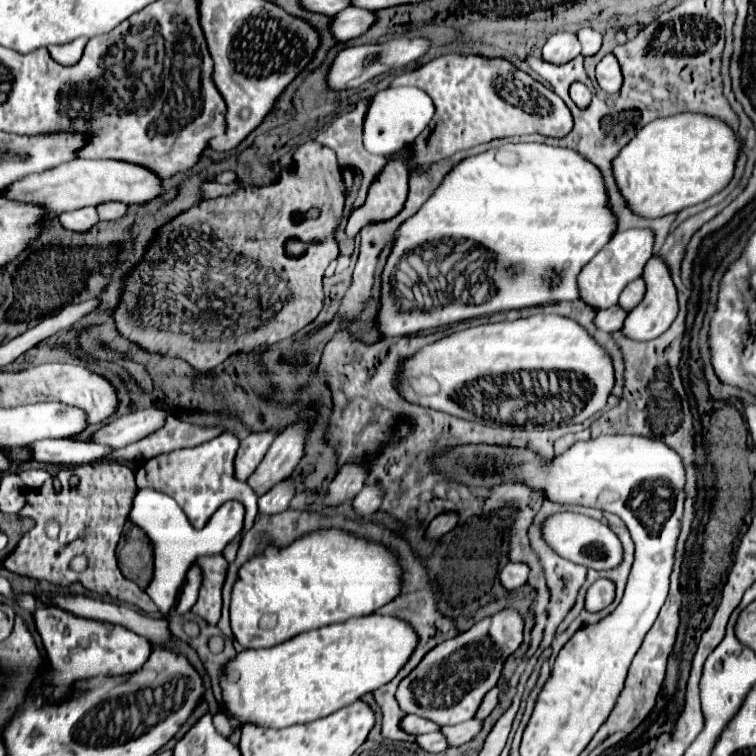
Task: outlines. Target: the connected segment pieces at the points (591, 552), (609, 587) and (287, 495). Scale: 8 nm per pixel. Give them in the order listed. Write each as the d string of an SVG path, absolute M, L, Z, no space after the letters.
M562 511L546 517L546 521L542 523L542 539L554 553L584 567L612 569L622 561L622 545L618 537L610 531L610 527L580 513Z
M598 579L590 585L586 593L586 609L588 611L600 611L608 607L614 601L614 581L610 579Z
M282 481L258 499L258 513L260 515L282 513L282 511L288 509L288 503L292 501L292 497L294 497L294 483L292 481Z

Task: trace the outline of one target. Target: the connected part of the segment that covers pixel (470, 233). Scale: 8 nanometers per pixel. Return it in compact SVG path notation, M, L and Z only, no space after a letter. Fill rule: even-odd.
M504 143L480 155L466 157L442 179L442 183L436 187L432 197L396 229L392 253L388 255L382 273L376 329L382 337L396 337L396 335L418 333L424 329L436 329L442 325L452 325L464 319L482 317L496 311L544 305L544 301L574 301L578 299L576 277L580 269L612 239L614 231L616 231L616 219L612 211L606 207L606 193L600 171L590 161L584 161L584 157L580 157L576 151L542 145L542 143ZM443 238L474 241L492 255L488 257L492 259L490 261L492 269L488 269L488 279L494 285L494 293L482 305L470 305L470 303L460 305L460 301L452 301L452 299L460 299L460 295L456 295L454 291L456 289L454 279L442 279L438 281L438 287L434 279L430 281L432 283L430 301L436 301L436 297L444 297L444 303L438 301L430 307L412 309L412 311L400 309L402 301L398 299L400 295L396 295L396 267L400 257L416 249L416 245Z

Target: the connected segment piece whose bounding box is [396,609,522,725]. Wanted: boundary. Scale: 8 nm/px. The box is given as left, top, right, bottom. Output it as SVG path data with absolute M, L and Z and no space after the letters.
M504 609L474 623L468 631L436 645L420 665L400 681L396 701L404 713L412 713L438 725L456 725L474 717L482 697L496 685L502 663L522 643L522 617L516 609Z

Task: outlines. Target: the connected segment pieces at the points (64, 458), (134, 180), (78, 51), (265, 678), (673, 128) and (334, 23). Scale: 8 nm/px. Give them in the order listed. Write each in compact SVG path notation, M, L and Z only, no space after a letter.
M46 439L28 445L30 459L42 465L82 465L102 459L110 453L108 447L94 443L78 443L68 439Z
M74 159L52 167L44 173L28 175L20 181L14 181L4 191L4 197L14 201L26 201L30 205L44 205L48 213L64 213L80 207L96 207L104 201L122 201L122 203L144 203L154 199L160 193L160 179L148 169L140 169L138 165L126 165L124 161L86 161Z
M78 37L64 45L48 45L48 51L50 51L52 59L58 61L60 65L74 65L76 61L80 61L86 43L88 43L86 37Z
M368 615L352 617L352 621L340 625L300 633L276 647L244 649L222 667L222 709L228 711L234 719L238 719L240 725L250 723L264 729L284 729L298 723L310 723L314 719L322 719L324 715L332 715L334 711L346 705L352 705L364 693L370 693L372 689L378 689L380 685L392 681L398 669L402 669L404 661L408 661L414 647L416 633L412 633L410 625L396 621L396 617Z
M680 113L644 125L612 159L612 175L628 209L646 219L678 213L724 189L740 151L734 131L720 119L700 113Z
M348 7L330 19L330 33L336 41L348 41L354 37L360 37L368 25L374 21L374 11Z

